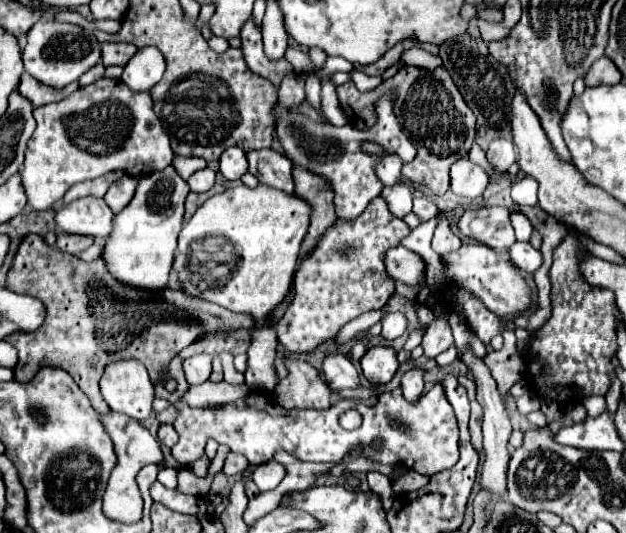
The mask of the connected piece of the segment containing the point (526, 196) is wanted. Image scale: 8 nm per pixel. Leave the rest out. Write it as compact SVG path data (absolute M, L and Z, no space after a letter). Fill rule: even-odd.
M525 178L513 184L511 198L523 206L535 206L537 204L537 182L533 178Z

